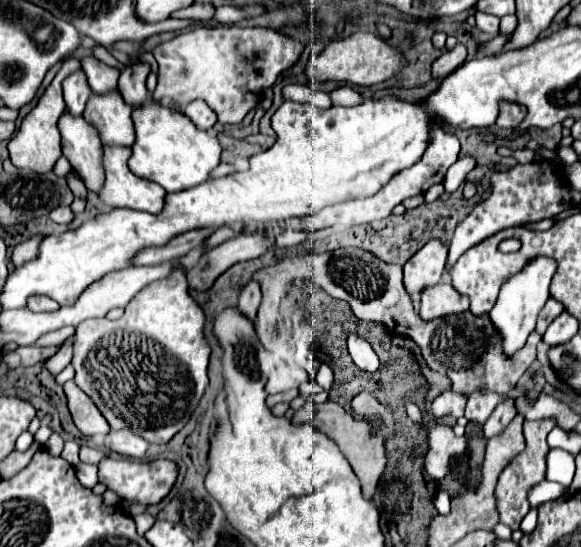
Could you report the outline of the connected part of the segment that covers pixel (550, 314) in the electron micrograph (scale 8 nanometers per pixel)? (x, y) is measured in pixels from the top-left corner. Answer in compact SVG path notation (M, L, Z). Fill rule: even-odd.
M550 298L550 300L546 302L546 306L542 308L540 316L538 316L538 326L536 326L538 334L542 336L542 334L546 332L546 328L552 324L552 320L556 320L556 318L558 318L558 314L562 314L562 312L564 312L564 308L562 308L560 304L556 304L556 300L554 300L554 298Z

